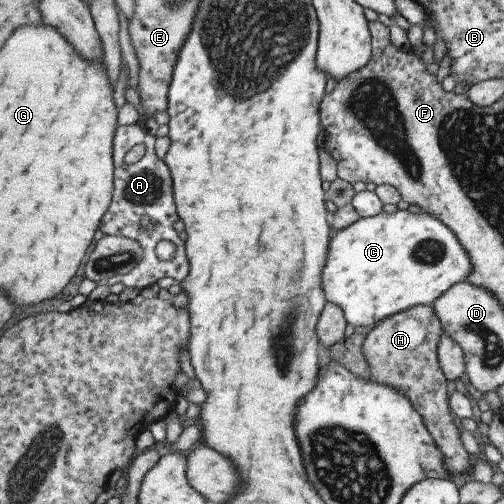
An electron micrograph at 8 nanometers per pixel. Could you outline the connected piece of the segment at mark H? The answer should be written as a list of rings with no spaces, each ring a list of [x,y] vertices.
[[[415,305],[387,317],[364,336],[361,350],[368,366],[368,380],[390,385],[403,393],[420,414],[427,432],[442,454],[449,477],[469,470],[471,462],[459,440],[456,418],[448,407],[450,385],[441,372],[436,357],[437,343],[442,335],[438,318],[430,305]]]

